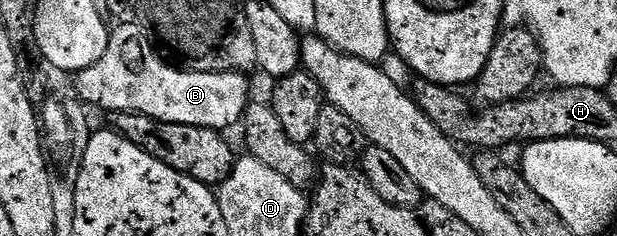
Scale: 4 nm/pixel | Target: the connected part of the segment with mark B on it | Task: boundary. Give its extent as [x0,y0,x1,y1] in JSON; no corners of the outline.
[75,22,251,132]

